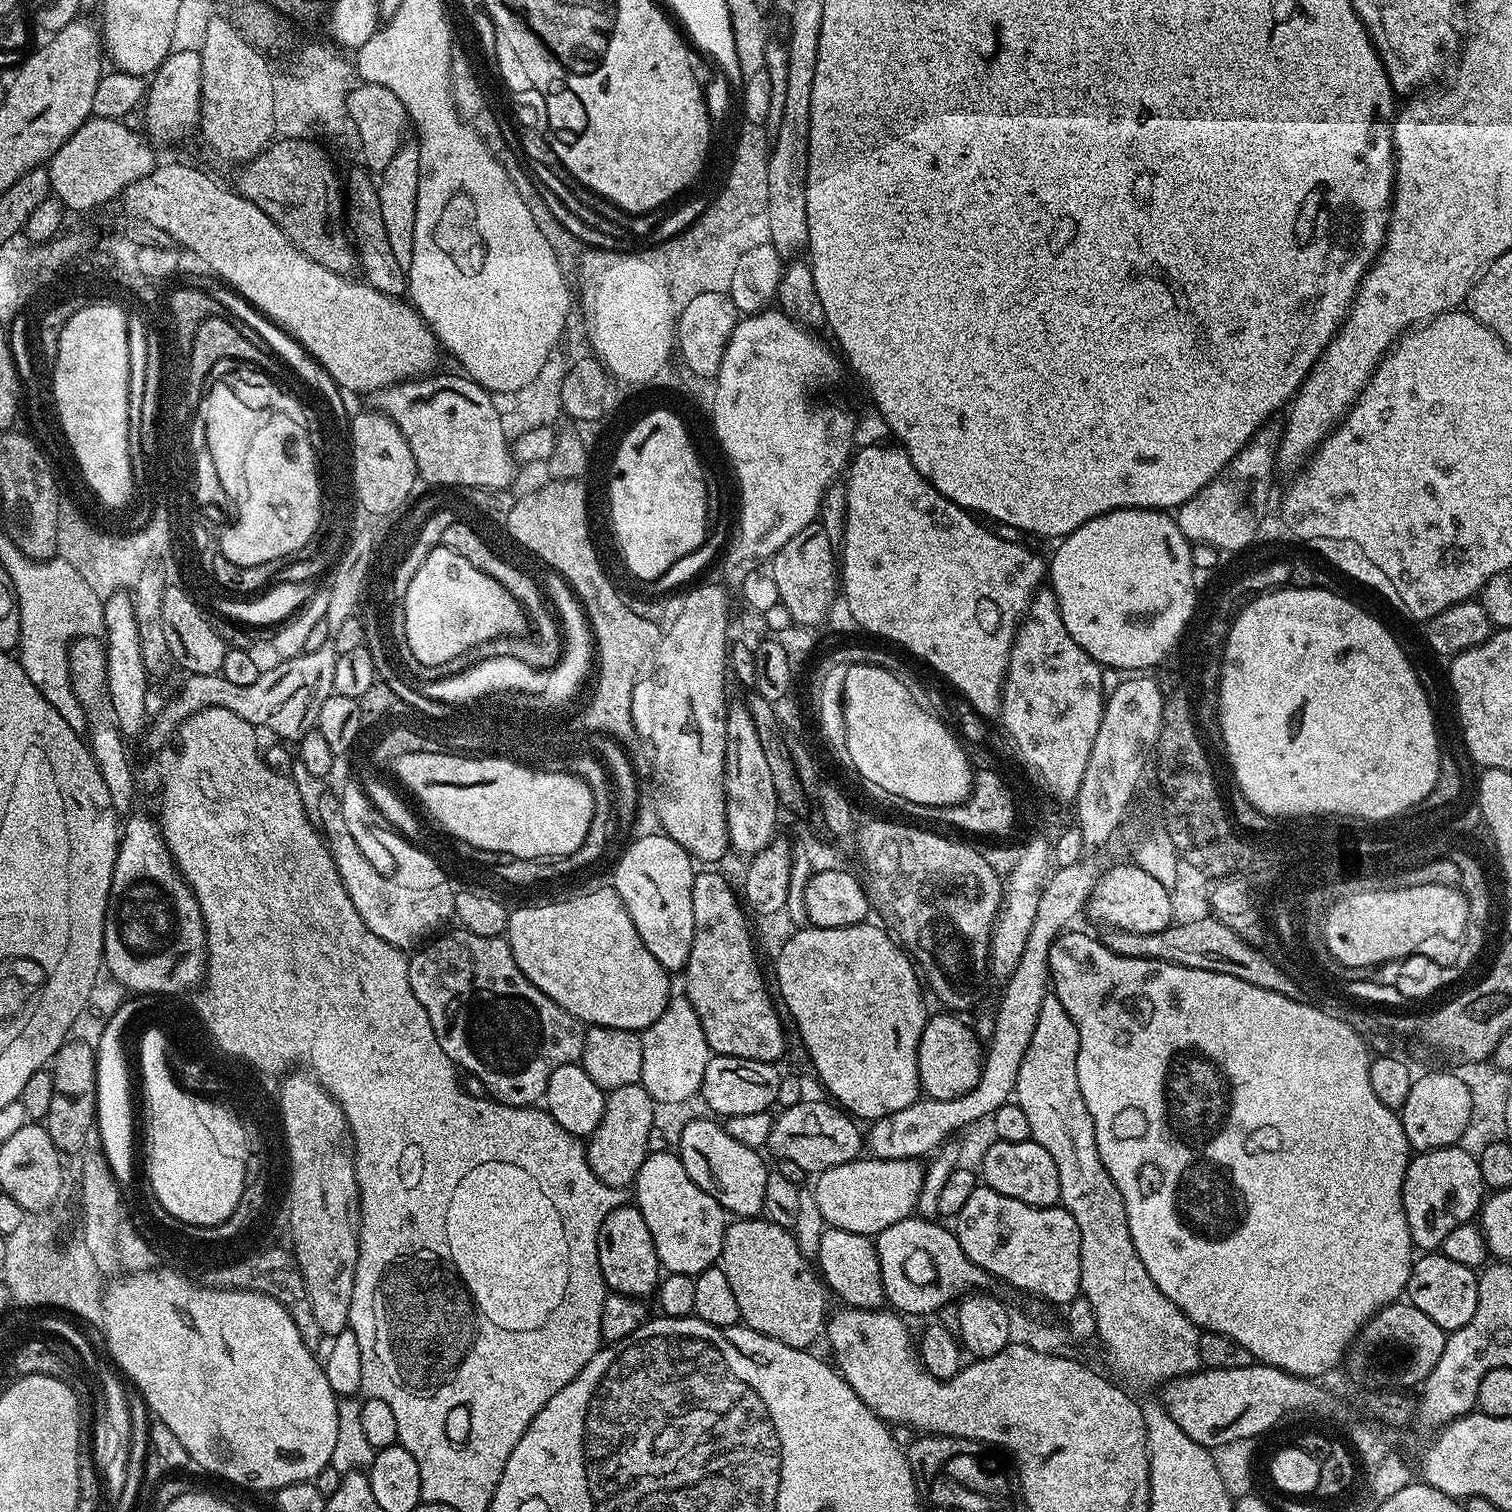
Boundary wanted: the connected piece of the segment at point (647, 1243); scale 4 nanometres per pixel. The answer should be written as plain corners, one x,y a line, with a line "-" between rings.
625,1206
606,1214
606,1222
602,1222
598,1234
598,1262
602,1266
604,1283
613,1293
637,1298
648,1298
655,1293
662,1279
662,1269
658,1254
654,1250
654,1238
650,1238
650,1230
646,1227
646,1218
642,1218
639,1208

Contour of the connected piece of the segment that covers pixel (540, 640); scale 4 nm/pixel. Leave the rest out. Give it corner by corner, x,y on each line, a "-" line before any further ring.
456,527
448,528
448,532
444,533
444,540
447,541
446,548
454,550
454,554
466,558
466,562
470,562
470,566
474,566
478,570
482,570
486,574
490,574
490,578
497,580
500,585
515,598
524,609
524,615
527,623
530,625
530,632
536,635
537,644
530,644
526,648
519,650
518,656
524,660
529,669
550,669
558,663
561,654
561,629
558,627
558,620
550,611
549,605
546,603
545,597
540,597
540,588
525,573
525,569
520,567
515,571
506,564
501,564
496,557
489,555
488,549
484,548
477,536
472,535
468,528

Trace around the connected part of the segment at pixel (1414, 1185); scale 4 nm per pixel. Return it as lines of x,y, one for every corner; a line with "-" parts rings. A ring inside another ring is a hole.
1464,1146
1416,1152
1408,1161
1404,1179
1404,1209
1413,1245
1424,1248
1420,1250
1439,1249
1454,1226
1469,1223
1479,1213
1485,1196
1480,1161

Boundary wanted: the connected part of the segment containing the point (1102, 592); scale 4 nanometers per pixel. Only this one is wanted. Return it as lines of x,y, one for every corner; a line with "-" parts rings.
1119,508
1113,512
1103,512
1098,518
1088,520
1082,526
1074,528
1070,535
1063,537
1057,543
1060,545
1057,546
1052,560
1050,556
1050,587
1058,598
1058,610
1062,614
1062,622
1066,622
1066,630
1070,630
1070,638
1074,638
1074,642
1078,642
1078,646
1082,646
1082,650
1086,650
1086,654
1090,654
1090,658
1094,658
1097,664
1105,669
1128,668
1131,664
1135,664
1137,667
1135,669
1140,670
1147,665
1161,663
1165,646
1172,644
1174,630
1186,624
1198,600
1198,594
1196,594
1198,583
1194,568
1190,564
1191,553
1188,548
1182,547
1185,540
1182,530
1167,511
1155,508

